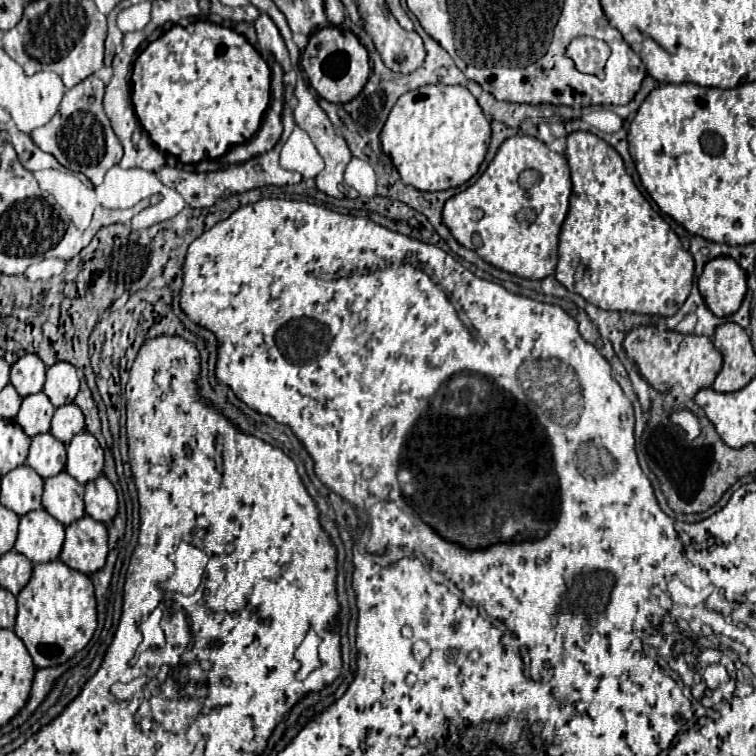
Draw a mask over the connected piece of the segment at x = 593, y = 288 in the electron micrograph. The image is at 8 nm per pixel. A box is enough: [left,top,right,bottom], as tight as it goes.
[555,131,693,315]

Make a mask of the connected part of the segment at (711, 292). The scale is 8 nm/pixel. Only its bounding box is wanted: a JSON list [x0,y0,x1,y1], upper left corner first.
[697,257,747,317]

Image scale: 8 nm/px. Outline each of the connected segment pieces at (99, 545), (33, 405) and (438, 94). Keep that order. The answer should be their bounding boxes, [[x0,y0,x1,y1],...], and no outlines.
[[59,515,107,573],[15,391,55,437],[381,85,491,191]]

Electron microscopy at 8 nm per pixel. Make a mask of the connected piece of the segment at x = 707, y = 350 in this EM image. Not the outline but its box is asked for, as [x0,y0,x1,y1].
[623,325,723,397]

